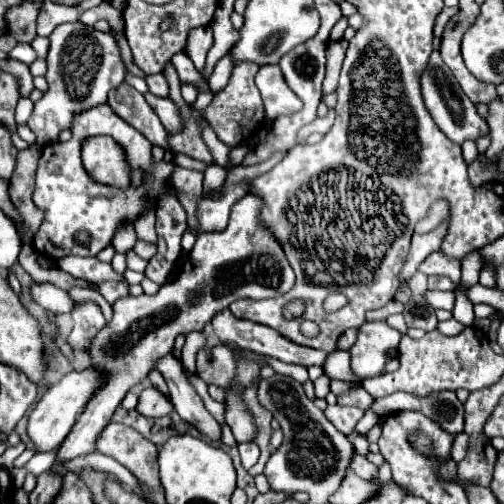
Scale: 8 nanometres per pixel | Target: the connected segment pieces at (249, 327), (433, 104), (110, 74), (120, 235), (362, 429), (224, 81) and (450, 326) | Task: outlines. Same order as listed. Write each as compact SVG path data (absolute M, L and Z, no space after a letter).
M226 308L222 312L218 312L218 316L214 316L214 320L210 320L212 328L214 328L214 334L226 342L226 344L236 344L240 348L246 348L246 350L252 350L256 354L264 354L264 356L272 356L272 358L278 358L282 362L288 362L288 364L300 364L300 366L310 366L310 364L318 364L322 366L324 364L324 358L328 356L326 352L322 350L312 350L312 348L302 348L290 340L286 340L284 336L280 336L278 332L274 332L272 328L266 328L264 324L256 324L256 322L250 322L250 320L238 320L236 316L232 316L232 312Z
M434 50L430 56L430 62L426 66L426 70L422 72L422 96L424 96L424 104L428 108L428 112L432 114L434 122L438 124L438 128L454 142L454 144L462 144L466 140L478 140L480 136L488 136L490 134L490 126L488 122L476 112L476 106L470 102L470 98L462 92L460 84L454 80L454 74L450 72L450 68L442 62L440 52Z
M68 22L54 28L50 34L48 50L48 90L34 104L34 112L28 120L30 130L36 134L36 144L46 146L58 142L62 130L70 130L76 112L106 104L106 96L118 84L124 82L126 66L120 56L116 38L110 32L98 32L82 22Z
M118 228L118 232L114 234L114 240L112 240L112 246L116 248L116 252L128 252L128 250L132 250L134 242L136 242L134 228Z
M366 410L366 412L364 412L364 418L356 424L356 432L366 434L376 422L378 422L378 414L376 414L374 410Z
M230 54L216 62L213 73L208 80L209 87L213 93L220 91L228 84L233 68L234 60L230 60Z
M446 320L446 322L440 322L438 324L438 330L442 332L442 334L448 334L448 336L454 336L454 334L458 334L458 332L462 332L466 326L464 324L460 324L458 320Z

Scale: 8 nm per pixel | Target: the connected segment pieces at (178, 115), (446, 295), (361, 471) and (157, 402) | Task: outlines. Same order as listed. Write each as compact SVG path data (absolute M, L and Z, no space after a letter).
M146 94L146 102L152 106L152 110L158 114L160 122L168 132L180 132L184 122L182 122L182 112L178 104L174 104L170 98L160 98L154 94Z
M426 292L426 302L432 308L452 310L454 308L454 292Z
M354 454L354 460L352 460L352 462L354 462L354 464L352 464L352 472L358 474L360 478L364 478L364 480L374 480L374 478L378 476L378 468L376 468L370 460L362 458L360 454Z
M146 386L142 390L142 394L140 394L140 400L138 400L136 410L142 416L158 418L158 416L170 414L174 410L174 406L170 404L170 398L168 396L162 396L162 392L158 392L154 386Z

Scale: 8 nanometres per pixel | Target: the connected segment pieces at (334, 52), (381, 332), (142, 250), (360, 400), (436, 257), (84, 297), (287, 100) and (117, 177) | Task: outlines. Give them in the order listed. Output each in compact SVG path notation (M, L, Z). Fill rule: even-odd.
M338 40L338 42L330 42L328 50L326 50L326 78L324 78L324 94L330 94L336 90L338 84L338 76L340 76L340 68L344 62L344 54L346 54L348 42L346 40Z
M364 322L356 344L350 348L352 372L360 380L382 376L388 358L398 350L400 338L400 332L386 322Z
M138 240L138 244L134 246L134 250L136 250L138 256L150 260L150 258L154 256L154 252L158 250L158 246L156 246L156 244L150 244L150 242L144 242L144 240Z
M362 388L350 390L348 394L338 396L338 404L340 404L340 406L358 406L358 408L362 408L362 410L370 408L372 402L374 402L374 398L372 398L366 390L362 390Z
M436 250L432 252L420 266L424 266L424 274L426 276L448 276L452 282L460 282L460 268L462 268L462 262L460 260L454 260L454 258L448 258L442 250Z
M74 287L70 289L68 293L71 299L75 302L85 302L88 300L96 302L98 306L100 306L106 322L110 322L113 316L112 307L110 306L110 304L108 304L108 302L100 293L92 289L83 289L79 287Z
M278 64L260 66L256 74L256 86L262 94L266 118L270 122L282 114L294 114L302 108L302 100L288 88Z
M92 136L82 144L82 162L86 172L102 184L114 184L114 188L126 188L130 184L130 172L126 172L126 152L110 140L110 136Z

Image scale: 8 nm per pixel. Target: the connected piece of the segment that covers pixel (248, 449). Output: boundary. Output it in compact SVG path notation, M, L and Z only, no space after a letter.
M242 442L238 444L238 450L240 450L240 458L242 458L242 466L248 470L252 468L256 462L258 462L258 456L260 456L260 448L256 442Z

